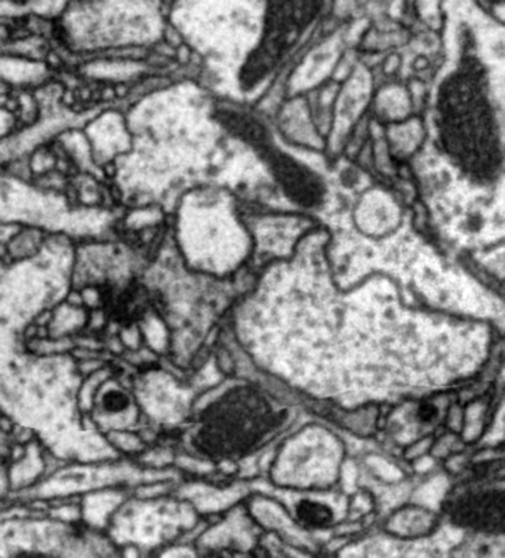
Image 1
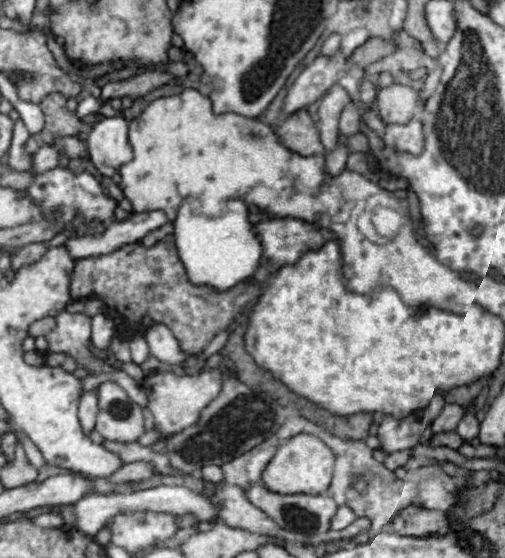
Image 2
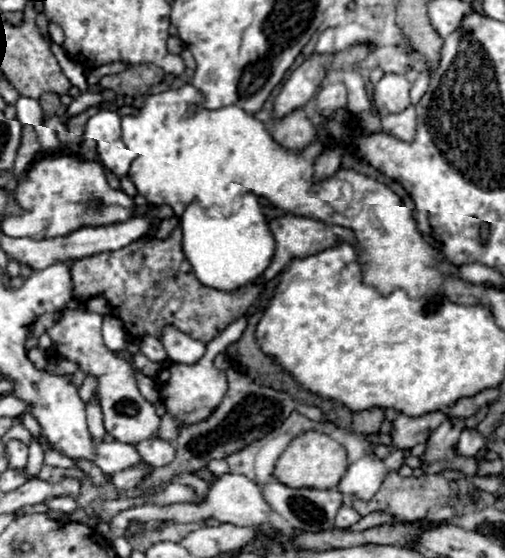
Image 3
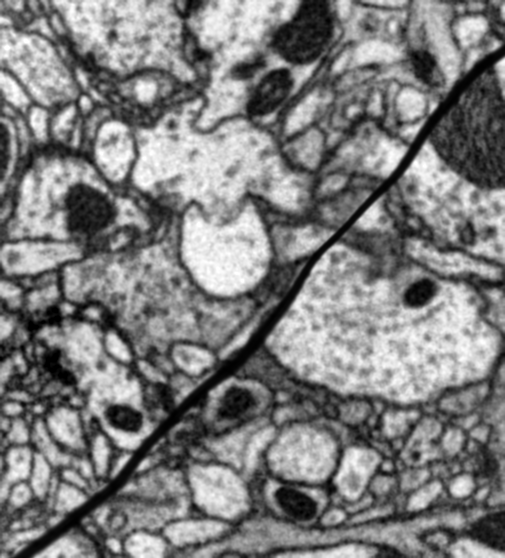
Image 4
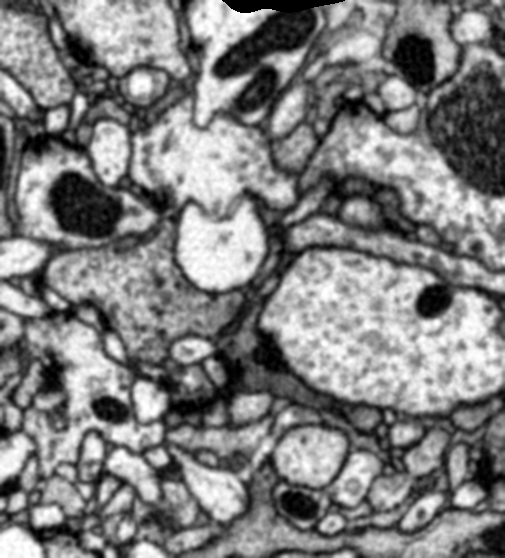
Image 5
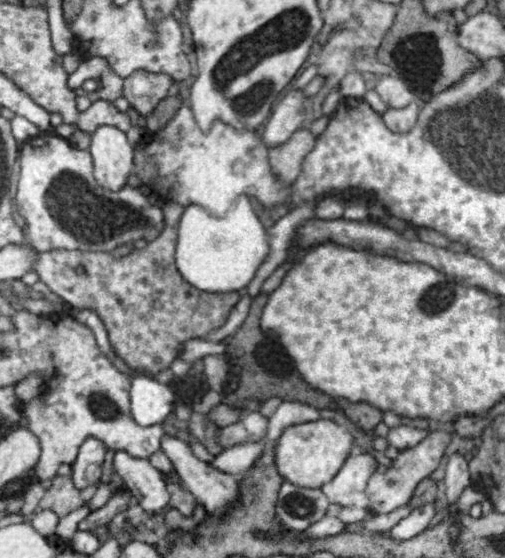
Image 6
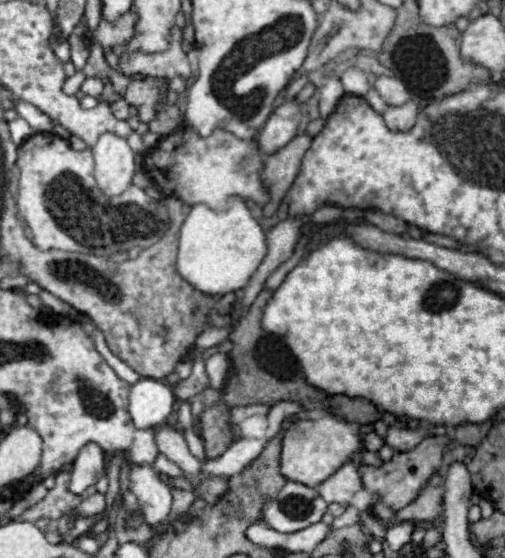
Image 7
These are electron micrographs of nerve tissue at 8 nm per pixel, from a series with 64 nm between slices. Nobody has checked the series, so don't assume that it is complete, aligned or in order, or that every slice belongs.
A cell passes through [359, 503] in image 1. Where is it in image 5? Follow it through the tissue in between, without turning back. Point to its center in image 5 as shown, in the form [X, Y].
[333, 525]

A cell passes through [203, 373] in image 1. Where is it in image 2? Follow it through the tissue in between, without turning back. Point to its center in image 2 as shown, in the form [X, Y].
[176, 401]

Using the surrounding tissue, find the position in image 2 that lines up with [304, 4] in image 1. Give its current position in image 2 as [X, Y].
[308, 10]

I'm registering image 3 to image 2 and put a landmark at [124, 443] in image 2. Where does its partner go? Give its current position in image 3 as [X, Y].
[133, 438]

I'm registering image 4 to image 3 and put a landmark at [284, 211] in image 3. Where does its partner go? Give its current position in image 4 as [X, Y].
[282, 214]

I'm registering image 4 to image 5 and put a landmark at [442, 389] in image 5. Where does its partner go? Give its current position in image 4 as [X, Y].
[432, 379]

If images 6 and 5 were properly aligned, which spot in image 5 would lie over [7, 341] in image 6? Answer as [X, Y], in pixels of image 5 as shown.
[7, 341]

